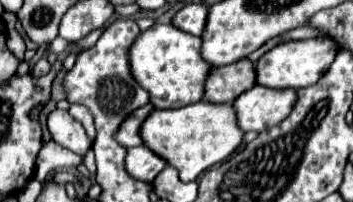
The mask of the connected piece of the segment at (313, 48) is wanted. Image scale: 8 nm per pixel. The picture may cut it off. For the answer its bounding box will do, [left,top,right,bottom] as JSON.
[255,37,337,89]

